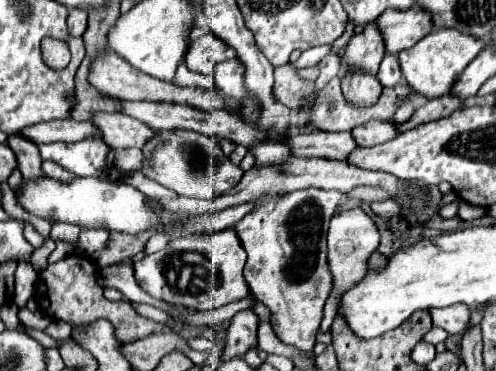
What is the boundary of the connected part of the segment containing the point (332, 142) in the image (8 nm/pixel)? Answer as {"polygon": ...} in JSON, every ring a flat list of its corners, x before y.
{"polygon":[[290,127,288,143,296,157,324,157,334,161,346,161,350,153,356,149,350,131,326,133,326,131,310,131,308,127,302,129]]}

